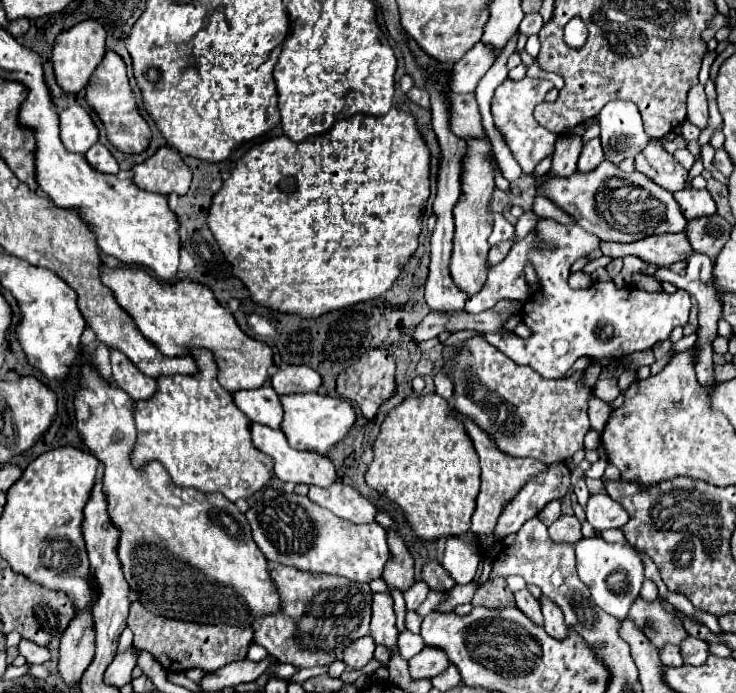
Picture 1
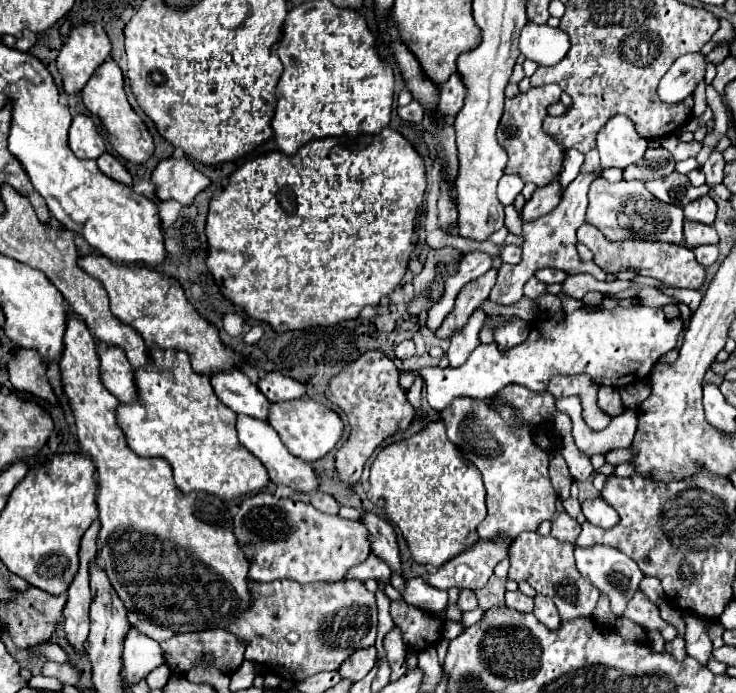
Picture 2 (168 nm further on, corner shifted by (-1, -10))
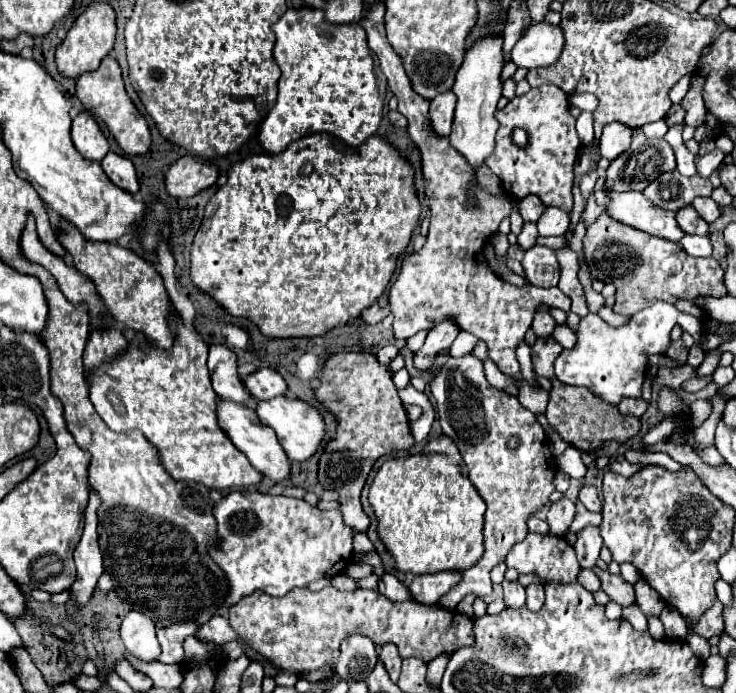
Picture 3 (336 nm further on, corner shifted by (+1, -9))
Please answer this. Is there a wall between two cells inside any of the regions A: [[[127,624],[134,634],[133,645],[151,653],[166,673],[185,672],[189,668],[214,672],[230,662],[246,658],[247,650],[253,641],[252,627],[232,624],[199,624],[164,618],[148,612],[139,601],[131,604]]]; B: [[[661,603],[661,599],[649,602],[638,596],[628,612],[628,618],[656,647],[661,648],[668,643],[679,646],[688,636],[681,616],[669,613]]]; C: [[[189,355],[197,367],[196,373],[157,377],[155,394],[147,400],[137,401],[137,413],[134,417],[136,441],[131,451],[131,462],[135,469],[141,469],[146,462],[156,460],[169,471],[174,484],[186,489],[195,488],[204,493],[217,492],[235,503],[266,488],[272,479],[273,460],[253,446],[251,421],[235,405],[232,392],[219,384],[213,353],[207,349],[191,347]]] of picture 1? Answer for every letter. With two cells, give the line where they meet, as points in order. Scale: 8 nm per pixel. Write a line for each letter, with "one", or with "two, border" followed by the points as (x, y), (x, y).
A: one
B: one
C: one

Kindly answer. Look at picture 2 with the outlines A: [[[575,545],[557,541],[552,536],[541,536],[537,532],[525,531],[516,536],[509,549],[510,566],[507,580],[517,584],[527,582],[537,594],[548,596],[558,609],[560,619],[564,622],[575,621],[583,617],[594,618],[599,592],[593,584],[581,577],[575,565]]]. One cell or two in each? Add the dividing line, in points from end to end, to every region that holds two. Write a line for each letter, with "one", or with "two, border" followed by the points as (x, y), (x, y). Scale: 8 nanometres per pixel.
A: one

